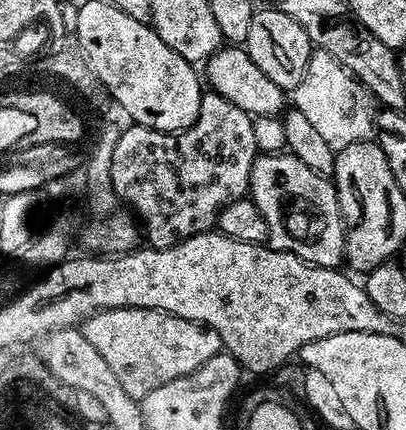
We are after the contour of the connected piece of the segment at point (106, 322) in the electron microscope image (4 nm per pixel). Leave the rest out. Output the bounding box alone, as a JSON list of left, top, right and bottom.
[80,308,223,402]

